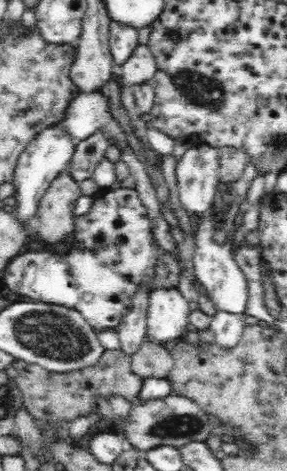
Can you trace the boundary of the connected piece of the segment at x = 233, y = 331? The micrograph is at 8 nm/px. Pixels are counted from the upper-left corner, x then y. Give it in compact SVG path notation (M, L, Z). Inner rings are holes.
M216 308L216 313L210 317L210 329L216 334L216 343L223 347L234 347L244 331L247 314L231 313Z

